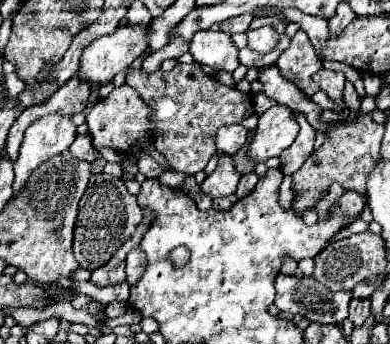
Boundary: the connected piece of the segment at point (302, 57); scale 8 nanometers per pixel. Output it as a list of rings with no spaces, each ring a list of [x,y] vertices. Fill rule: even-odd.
[[[299,29],[295,33],[289,47],[279,55],[277,67],[305,95],[311,97],[315,91],[319,91],[319,87],[311,79],[311,75],[315,71],[319,71],[323,65],[321,65],[321,59],[317,57],[317,53],[315,53],[315,49],[313,49],[313,45],[311,45],[311,41],[303,29]]]

